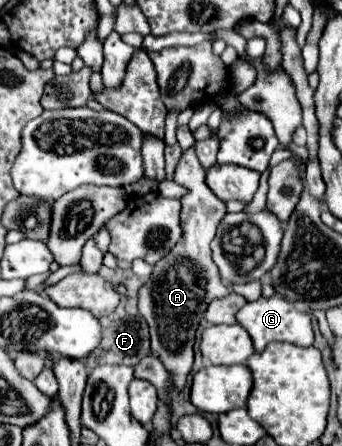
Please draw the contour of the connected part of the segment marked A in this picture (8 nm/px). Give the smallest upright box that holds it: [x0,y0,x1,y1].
[139,148,229,390]

